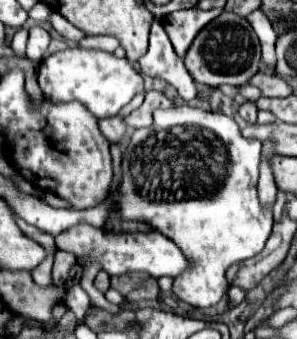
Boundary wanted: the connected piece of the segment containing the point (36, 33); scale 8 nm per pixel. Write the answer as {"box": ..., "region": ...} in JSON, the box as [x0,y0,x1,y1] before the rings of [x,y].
{"box":[27,27,51,63],"region":[[[31,27],[29,29],[29,39],[27,39],[27,57],[35,63],[41,61],[51,37],[43,27]]]}

